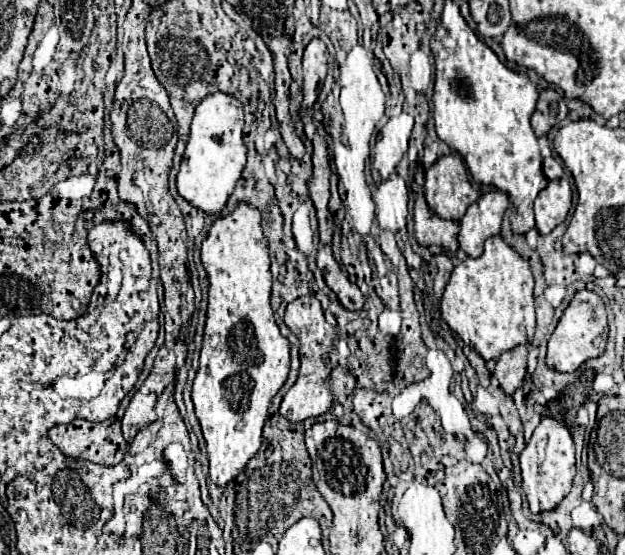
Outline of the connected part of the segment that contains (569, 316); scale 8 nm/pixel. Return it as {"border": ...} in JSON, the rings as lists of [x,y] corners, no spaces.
{"border":[[[579,291],[569,307],[565,309],[563,317],[559,319],[549,345],[547,345],[547,365],[555,371],[565,371],[565,373],[573,373],[575,369],[579,369],[587,359],[599,357],[605,351],[607,345],[607,335],[609,335],[609,327],[607,327],[607,311],[605,311],[605,303],[601,301],[601,297],[593,291]]]}

